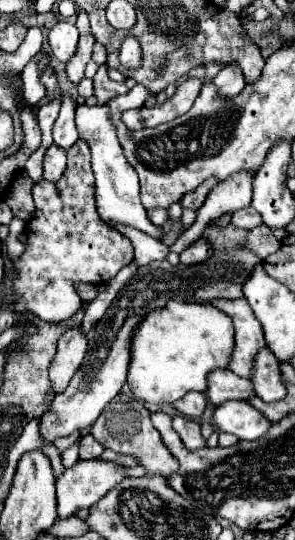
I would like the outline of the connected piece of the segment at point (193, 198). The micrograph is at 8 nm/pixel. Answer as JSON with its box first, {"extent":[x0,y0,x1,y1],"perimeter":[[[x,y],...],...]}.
{"extent":[182,178,216,210],"perimeter":[[[210,178],[210,180],[206,180],[200,188],[196,188],[194,192],[188,192],[184,198],[182,198],[182,208],[192,208],[192,210],[198,210],[202,204],[204,204],[204,200],[206,200],[206,196],[208,196],[208,192],[212,190],[212,186],[216,184],[216,180],[214,178]]]}

